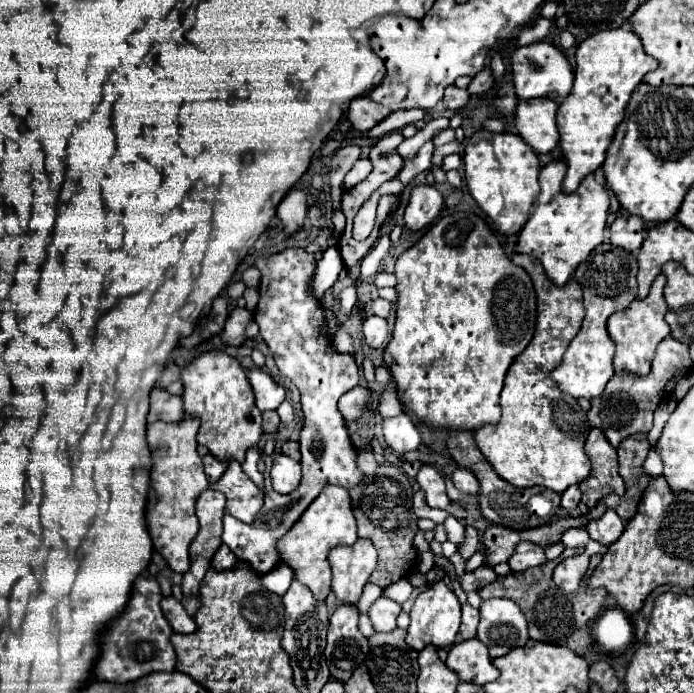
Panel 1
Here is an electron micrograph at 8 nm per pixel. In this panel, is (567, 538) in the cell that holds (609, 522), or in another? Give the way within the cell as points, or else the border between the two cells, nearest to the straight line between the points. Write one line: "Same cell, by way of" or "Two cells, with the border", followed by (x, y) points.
Two cells, with the border (585, 528), (586, 531), (589, 533), (589, 536), (594, 541), (601, 543), (603, 546), (605, 546), (605, 548), (607, 548)

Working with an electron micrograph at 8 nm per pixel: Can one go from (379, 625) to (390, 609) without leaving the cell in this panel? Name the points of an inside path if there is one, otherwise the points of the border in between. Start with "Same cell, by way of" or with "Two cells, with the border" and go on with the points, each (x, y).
Same cell, by way of (385, 617)

